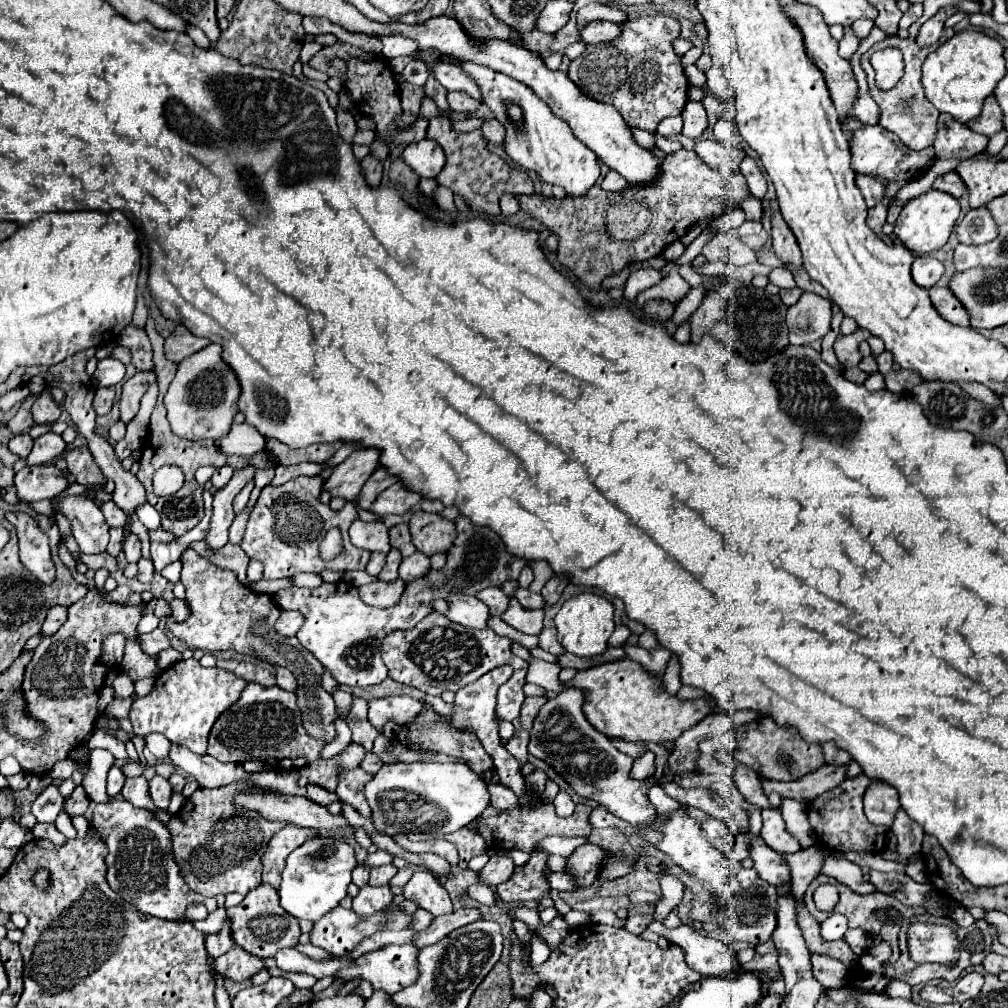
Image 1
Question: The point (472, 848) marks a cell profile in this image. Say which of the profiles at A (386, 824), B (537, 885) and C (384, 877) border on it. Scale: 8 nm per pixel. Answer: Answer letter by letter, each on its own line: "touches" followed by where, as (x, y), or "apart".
A: touches (458, 829)
B: apart
C: apart

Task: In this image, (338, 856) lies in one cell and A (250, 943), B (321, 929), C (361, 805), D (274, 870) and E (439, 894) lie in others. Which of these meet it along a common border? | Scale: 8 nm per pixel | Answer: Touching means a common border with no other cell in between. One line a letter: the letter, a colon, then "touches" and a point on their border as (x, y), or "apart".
A: touches (283, 908)
B: touches (326, 913)
C: apart
D: touches (289, 854)
E: apart

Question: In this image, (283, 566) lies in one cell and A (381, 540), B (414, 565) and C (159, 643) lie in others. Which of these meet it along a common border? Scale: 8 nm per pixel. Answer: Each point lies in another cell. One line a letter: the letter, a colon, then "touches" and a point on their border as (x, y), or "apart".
A: touches (351, 542)
B: apart
C: apart

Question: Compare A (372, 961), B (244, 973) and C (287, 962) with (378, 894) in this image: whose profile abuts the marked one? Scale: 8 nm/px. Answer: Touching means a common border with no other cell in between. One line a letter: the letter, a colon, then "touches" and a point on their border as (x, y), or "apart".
A: apart
B: apart
C: apart

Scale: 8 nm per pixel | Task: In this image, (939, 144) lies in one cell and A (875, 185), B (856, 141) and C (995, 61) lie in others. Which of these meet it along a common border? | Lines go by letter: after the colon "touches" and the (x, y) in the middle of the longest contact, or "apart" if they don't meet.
A: apart
B: touches (933, 151)
C: touches (954, 117)

